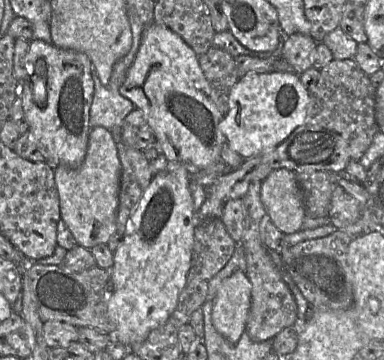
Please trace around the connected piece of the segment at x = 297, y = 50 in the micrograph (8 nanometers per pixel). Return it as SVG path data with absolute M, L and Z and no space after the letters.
M295 33L283 37L282 58L293 67L293 72L302 74L313 67L318 42L310 35Z

